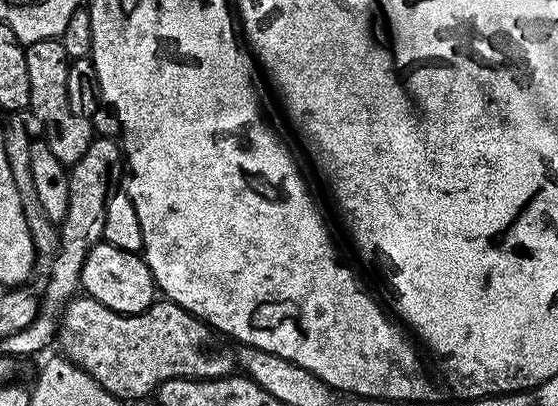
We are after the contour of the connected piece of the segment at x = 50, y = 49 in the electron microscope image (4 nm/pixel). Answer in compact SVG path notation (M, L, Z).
M59 39L34 41L25 46L26 65L30 77L30 101L28 107L41 122L40 133L47 154L57 165L70 169L88 152L90 140L84 132L85 124L70 109L70 97L66 97L66 77L70 62L66 49Z

